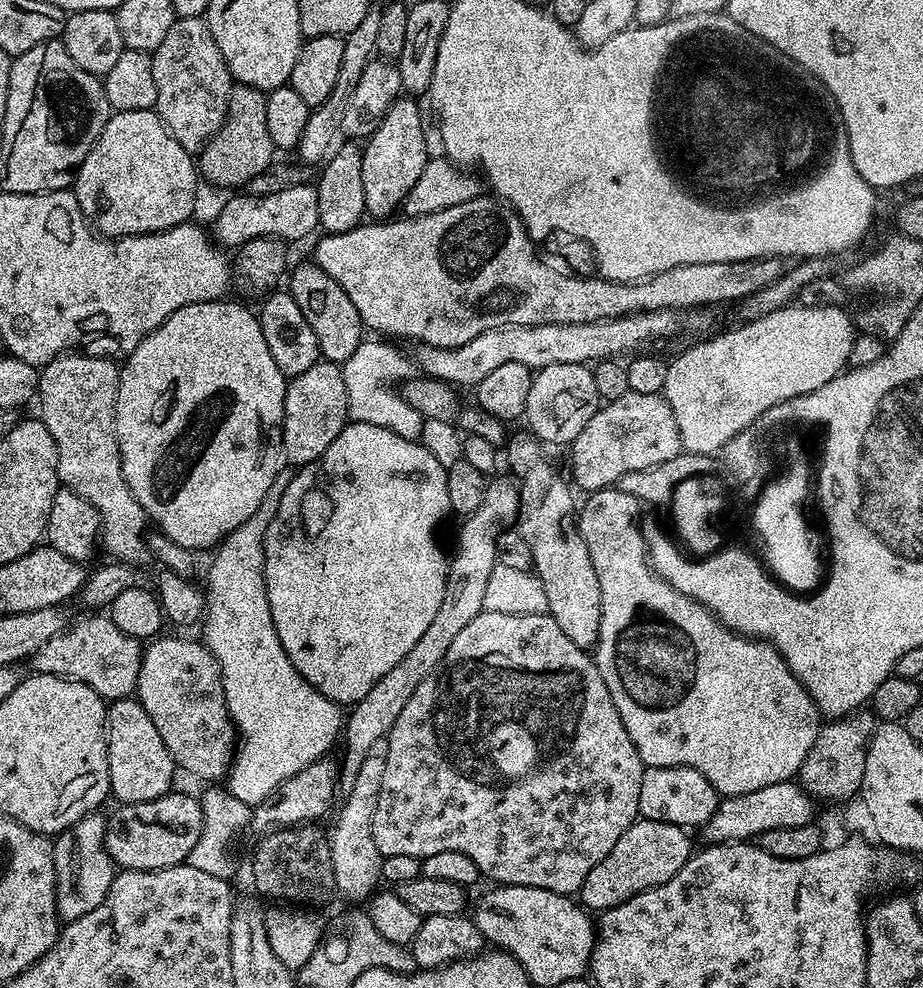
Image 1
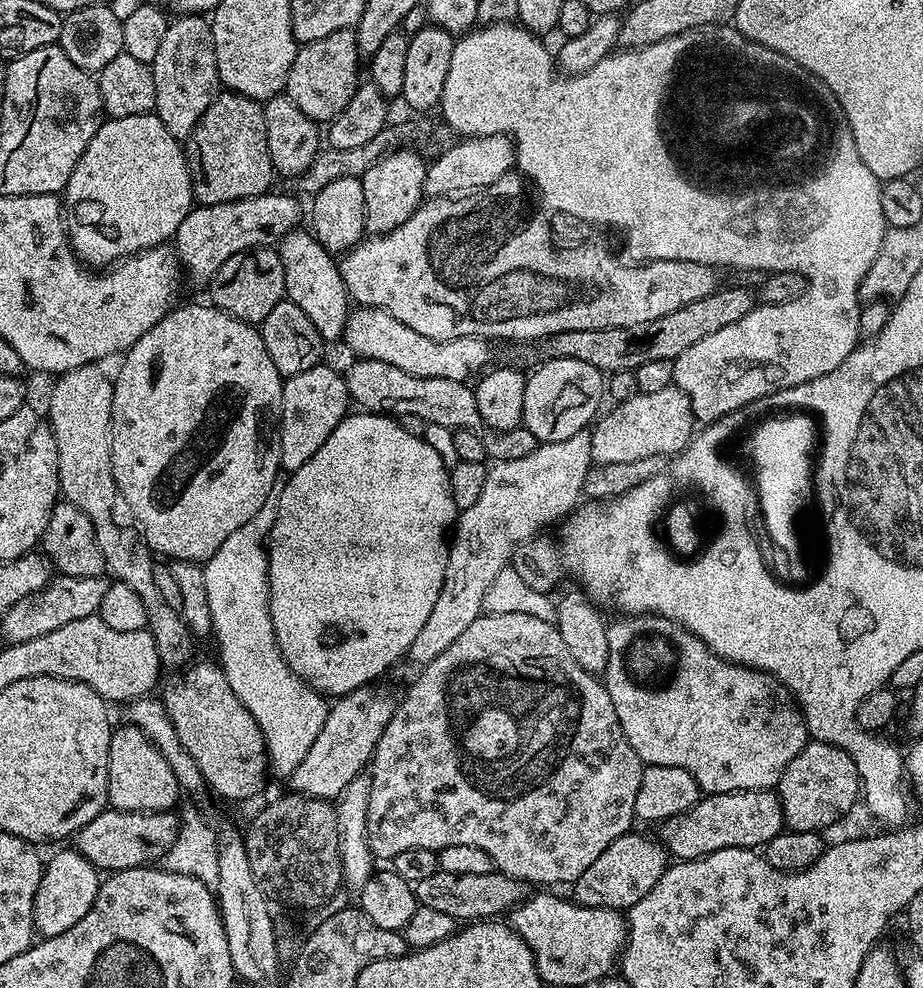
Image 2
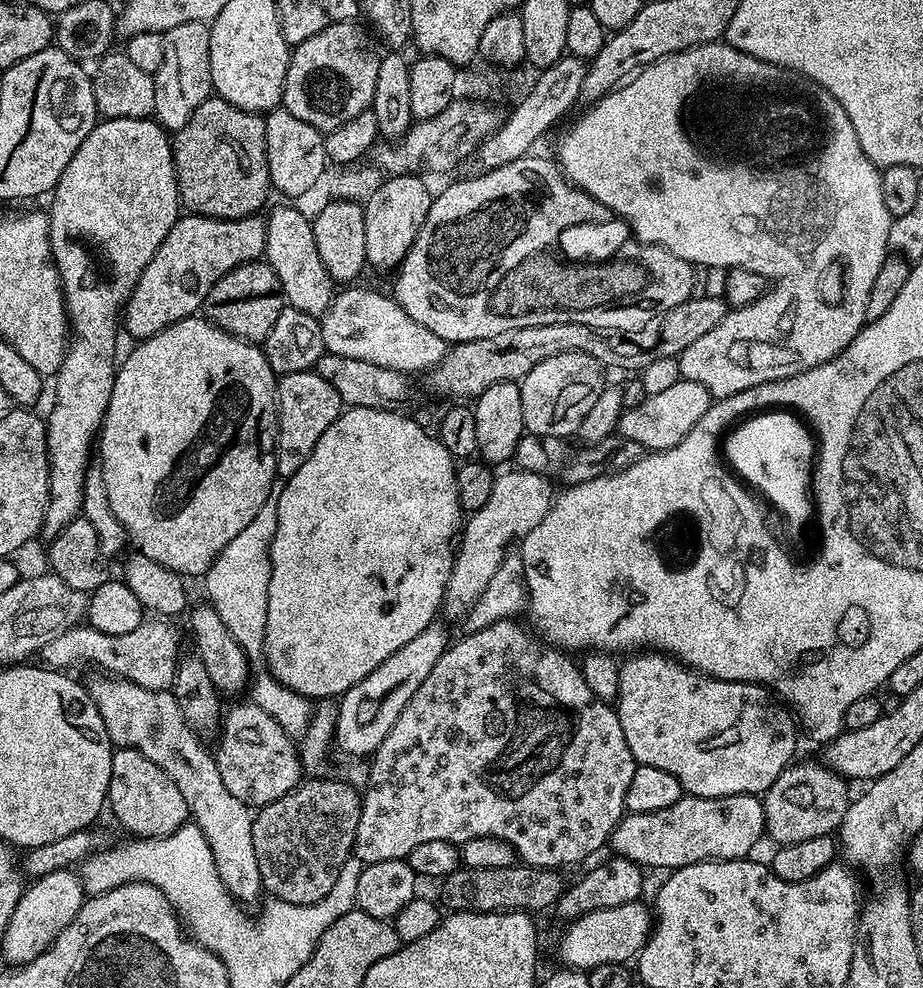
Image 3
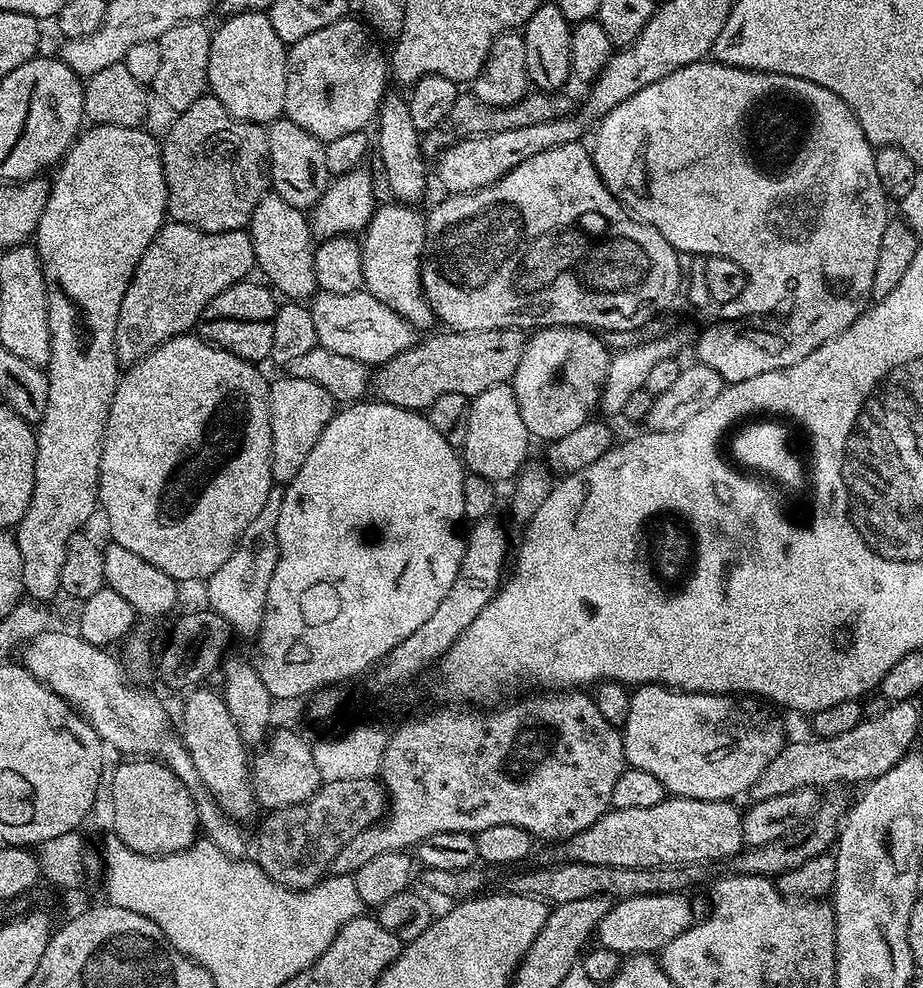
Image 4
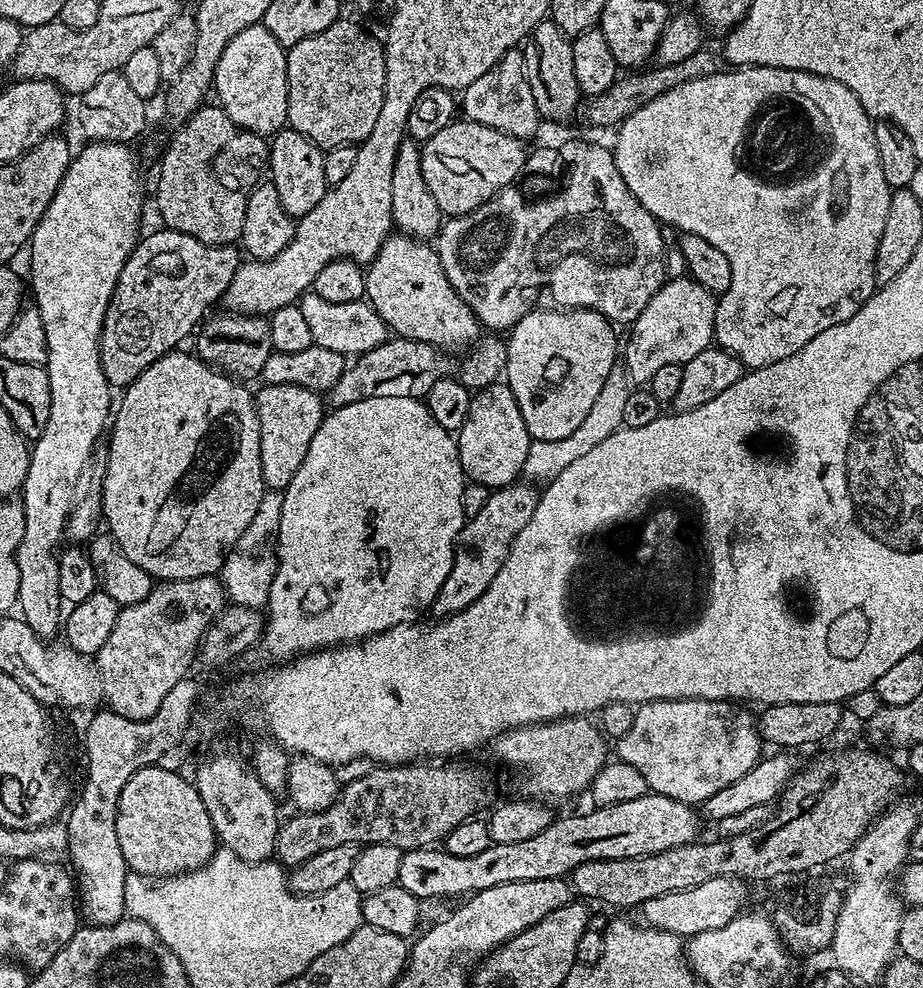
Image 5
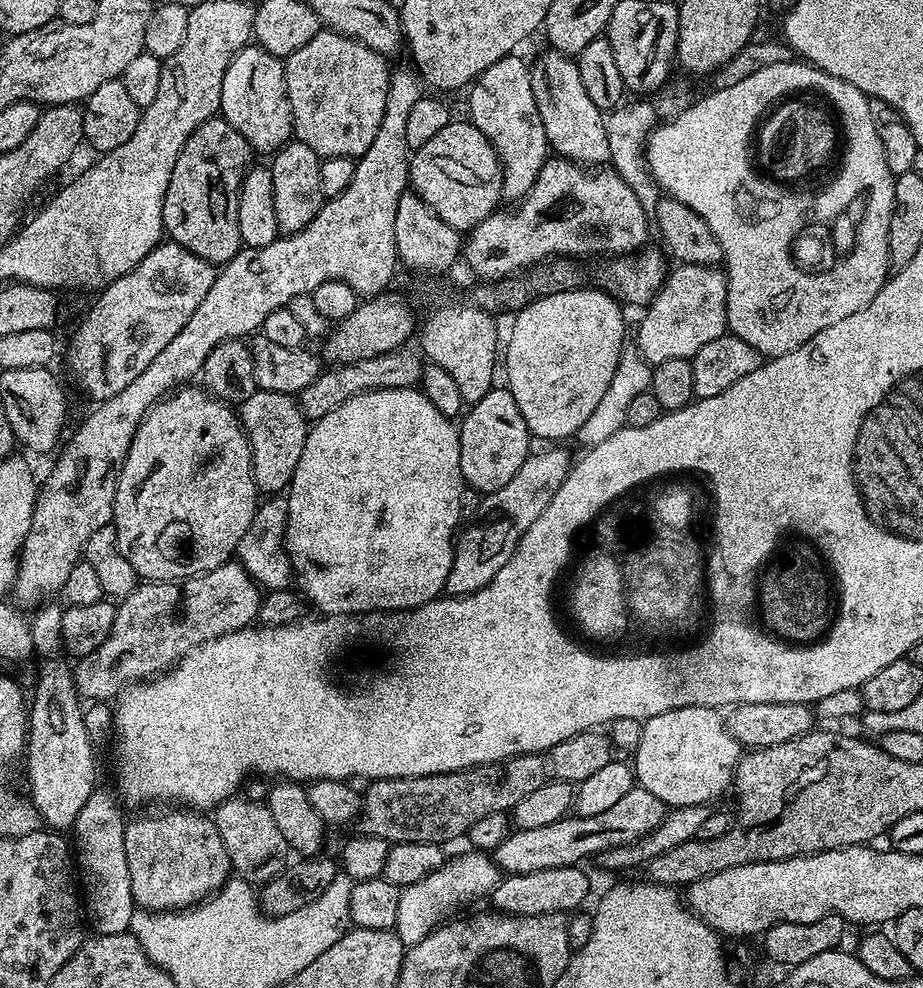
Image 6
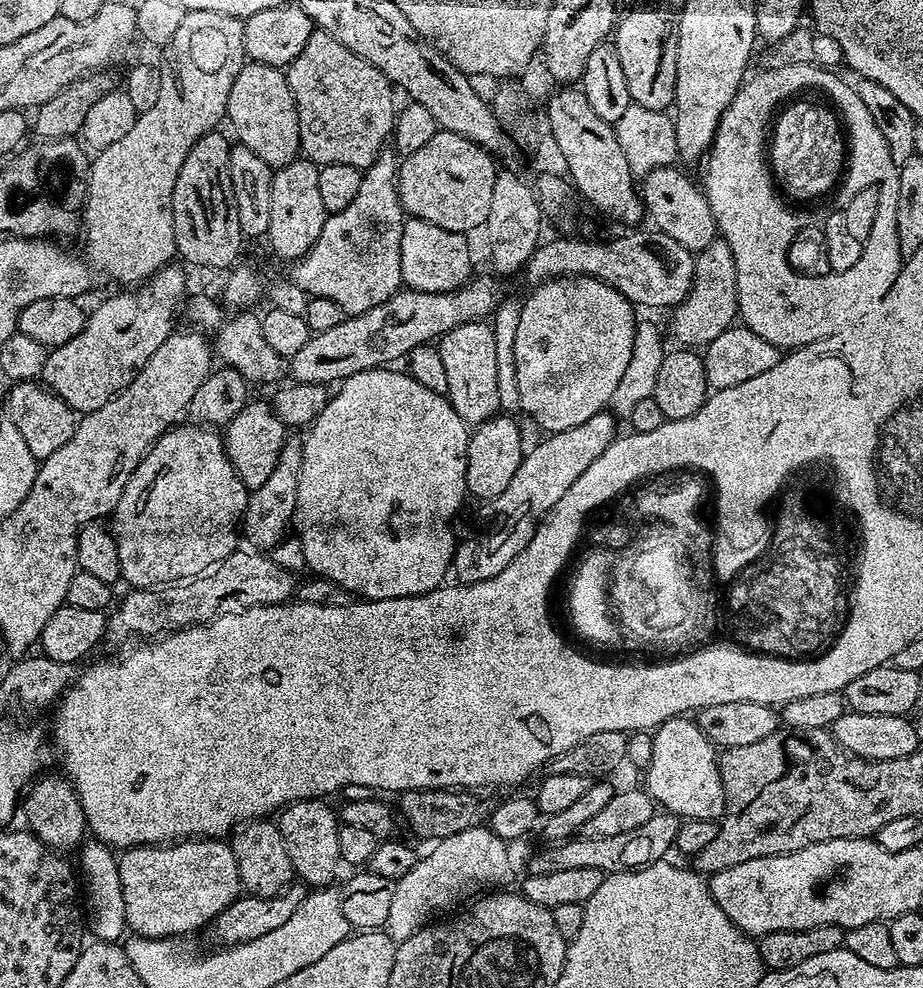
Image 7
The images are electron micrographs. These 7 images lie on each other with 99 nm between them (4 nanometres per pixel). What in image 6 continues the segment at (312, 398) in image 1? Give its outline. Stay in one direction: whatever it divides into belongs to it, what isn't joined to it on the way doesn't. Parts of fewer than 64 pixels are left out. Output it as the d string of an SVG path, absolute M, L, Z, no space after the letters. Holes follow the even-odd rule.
M256 391L238 406L240 426L248 439L248 446L252 451L252 469L257 489L264 494L280 494L287 489L294 478L294 470L298 470L298 458L302 458L302 446L306 446L306 438L310 427L303 408L300 407L295 395L287 396L277 392Z

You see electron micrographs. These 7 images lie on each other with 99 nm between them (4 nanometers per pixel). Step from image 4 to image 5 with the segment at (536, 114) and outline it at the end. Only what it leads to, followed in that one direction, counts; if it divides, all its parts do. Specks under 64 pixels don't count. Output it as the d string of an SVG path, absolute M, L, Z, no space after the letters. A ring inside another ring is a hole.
M701 50L690 54L690 58L684 58L682 62L652 66L647 70L636 70L631 74L621 75L614 82L614 86L610 86L610 90L581 99L578 112L581 117L584 115L586 123L593 124L596 128L610 127L611 129L613 126L619 126L626 118L630 118L634 110L646 106L646 102L654 102L654 98L666 94L666 90L674 86L682 86L682 82L690 82L694 78L706 78L718 74L725 71L725 68L726 61L723 55L716 53L715 56L712 52Z

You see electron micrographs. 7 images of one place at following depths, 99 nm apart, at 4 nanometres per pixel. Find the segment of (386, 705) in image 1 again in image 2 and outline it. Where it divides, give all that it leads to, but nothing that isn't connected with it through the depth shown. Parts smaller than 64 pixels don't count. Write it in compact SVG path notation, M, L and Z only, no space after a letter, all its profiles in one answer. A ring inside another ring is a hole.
M585 430L578 434L570 434L562 442L549 444L537 443L534 454L526 454L526 458L513 458L511 462L505 460L495 461L488 468L486 484L478 502L469 509L461 511L454 525L454 535L450 540L448 561L446 562L446 578L442 582L442 590L438 590L438 602L434 602L434 610L430 610L430 618L426 618L426 626L410 642L410 650L406 657L406 664L413 670L424 668L442 650L447 650L465 630L470 627L470 622L484 612L484 599L486 590L494 583L494 578L503 568L509 567L512 551L528 543L543 530L547 524L560 522L565 519L581 503L584 496L584 484L588 481L588 472L594 467L592 459L592 434Z

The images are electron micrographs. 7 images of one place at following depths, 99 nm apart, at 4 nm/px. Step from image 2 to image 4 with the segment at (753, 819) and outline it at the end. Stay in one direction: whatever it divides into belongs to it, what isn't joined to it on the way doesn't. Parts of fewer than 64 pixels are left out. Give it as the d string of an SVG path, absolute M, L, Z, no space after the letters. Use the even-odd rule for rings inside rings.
M669 795L662 802L658 802L658 806L649 806L649 808L635 810L612 808L602 818L598 818L598 822L594 822L594 826L590 826L586 830L574 834L569 840L563 841L563 859L568 862L586 862L587 864L614 866L615 868L659 868L661 866L700 866L705 863L703 860L724 860L727 856L732 858L745 847L745 842L742 838L742 812L741 809L736 809L734 805L735 803L732 800L699 800L698 798Z

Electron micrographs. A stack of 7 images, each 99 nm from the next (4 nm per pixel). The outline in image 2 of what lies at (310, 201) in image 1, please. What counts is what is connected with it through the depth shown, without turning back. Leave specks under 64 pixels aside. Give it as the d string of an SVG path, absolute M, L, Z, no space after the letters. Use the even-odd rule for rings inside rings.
M269 190L261 196L235 200L229 204L202 204L186 214L174 237L174 251L181 265L196 280L211 281L216 271L234 254L251 248L263 248L297 231L300 224L300 204L297 197L283 196Z

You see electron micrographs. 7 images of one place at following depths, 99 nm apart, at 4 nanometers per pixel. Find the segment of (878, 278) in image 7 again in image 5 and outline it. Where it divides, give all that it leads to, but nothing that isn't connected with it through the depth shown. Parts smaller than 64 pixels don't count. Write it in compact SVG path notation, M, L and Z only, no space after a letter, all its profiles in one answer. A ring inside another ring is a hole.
M736 66L736 67L733 67L733 68L732 68L732 69L731 69L731 70L725 70L725 71L723 71L723 72L719 72L719 73L718 73L718 74L712 74L712 75L710 75L710 76L707 76L707 77L706 77L706 78L694 78L694 79L693 79L693 80L691 80L691 81L690 81L690 82L682 82L682 86L674 86L674 87L673 87L673 88L671 88L671 89L670 89L670 90L666 90L666 94L662 94L662 95L661 95L661 96L659 96L659 97L658 97L658 98L654 98L654 102L646 102L646 106L642 106L642 107L641 107L641 108L639 108L639 109L638 109L638 110L634 110L634 114L630 114L630 118L626 118L626 119L625 119L625 120L623 120L623 122L622 122L622 123L620 123L620 124L619 124L619 126L618 126L618 127L617 127L617 128L616 128L616 129L615 129L615 132L616 132L616 144L615 144L615 143L614 143L614 147L613 147L613 148L612 148L612 156L613 156L613 158L614 158L614 159L616 159L616 165L617 165L617 166L618 166L618 174L622 174L622 182L626 182L626 186L630 186L630 194L634 194L634 198L638 198L638 202L642 202L642 206L646 206L646 210L650 210L650 214L651 214L651 215L652 215L652 217L654 217L654 218L655 218L655 220L659 220L659 221L660 221L660 223L661 223L661 225L664 225L664 226L667 226L667 227L668 227L668 224L669 224L669 226L670 226L670 227L672 227L672 228L677 228L677 230L678 230L678 231L677 231L677 233L680 233L680 234L687 234L687 235L690 235L690 236L697 236L697 237L698 237L698 238L702 238L702 239L703 239L703 240L705 240L705 241L706 241L706 242L710 242L710 246L718 246L718 250L722 250L722 254L726 254L726 258L727 258L727 259L728 259L728 260L729 260L729 262L730 262L730 278L731 278L731 279L732 279L732 281L731 281L731 282L730 282L730 290L729 290L729 291L728 291L728 292L727 292L727 293L726 293L726 294L724 294L724 295L721 295L721 296L720 296L720 297L719 297L719 299L717 299L717 301L716 301L716 313L715 313L715 314L714 314L714 340L715 340L715 343L716 343L716 344L717 344L717 345L719 345L719 347L722 347L722 348L724 348L724 349L726 349L726 350L727 350L727 351L728 351L728 352L729 352L729 353L730 353L730 354L734 354L734 355L735 355L735 356L737 356L737 358L738 358L738 359L740 359L740 363L741 363L741 364L743 364L743 365L744 365L744 367L745 367L745 369L748 369L748 370L751 370L751 369L753 369L753 368L765 368L765 367L766 367L766 366L770 366L770 365L771 365L771 364L773 364L773 363L774 363L774 362L782 362L782 358L790 358L790 357L791 357L791 356L793 356L793 354L795 354L795 352L797 352L797 351L798 351L798 350L802 350L802 346L806 346L806 342L810 342L810 338L814 338L814 337L815 337L815 336L817 336L817 335L818 335L818 334L822 334L822 330L830 330L830 326L838 326L838 325L839 325L839 324L841 324L841 323L842 323L842 322L846 322L846 321L847 321L847 320L848 320L848 319L849 319L849 318L851 318L851 316L852 316L852 315L853 315L853 314L854 314L854 313L855 313L855 312L856 312L856 311L857 311L857 310L858 310L858 309L859 309L859 308L861 308L861 307L862 307L862 306L863 306L863 304L864 304L864 303L866 303L866 302L867 302L867 301L868 301L868 300L869 300L869 299L870 299L870 297L872 297L872 293L873 293L873 292L875 292L875 291L876 291L876 289L877 289L877 287L878 287L878 285L877 285L877 282L876 282L876 255L877 255L877 254L878 254L878 242L879 242L879 241L880 241L880 239L881 239L881 238L882 238L882 230L883 230L883 229L884 229L884 228L883 228L883 227L882 227L882 226L881 226L881 224L880 224L880 220L864 220L864 216L886 216L886 214L887 214L887 213L888 213L888 211L887 211L887 210L885 210L885 208L884 208L884 200L890 200L890 198L891 198L891 197L892 197L892 193L893 193L893 189L891 189L891 188L889 188L889 186L888 186L888 183L887 183L887 182L886 182L886 174L882 174L882 162L878 162L878 142L877 142L877 141L876 141L876 139L875 139L875 138L874 138L874 130L875 130L875 129L876 129L876 124L875 124L875 123L874 123L874 121L873 121L873 119L872 119L872 117L871 117L871 116L868 116L868 115L867 115L867 114L866 114L866 110L865 110L865 109L864 109L864 107L863 107L863 106L862 106L862 102L858 102L858 98L854 98L854 94L853 94L853 93L852 93L852 92L850 92L850 91L846 91L846 89L845 89L845 88L844 88L844 87L843 87L843 86L842 86L842 85L840 85L840 84L836 84L836 83L835 83L835 82L833 82L833 81L832 81L832 80L831 80L831 79L830 79L830 78L826 78L826 77L825 77L825 76L819 76L819 75L818 75L818 74L810 74L810 73L809 73L809 72L803 72L803 71L802 71L802 70L790 70L790 69L789 69L789 68L758 68L758 67L755 67L755 66ZM840 95L844 95L844 120L843 120L843 116L842 116L842 114L841 114L841 113L840 113L840 112L839 112L839 110L838 110L838 109L836 109L836 103L838 103L838 102L839 102L839 100L840 100ZM841 116L842 116L842 136L843 136L843 132L844 132L844 144L843 144L843 140L842 140L842 136L841 136L841 133L840 133L840 132L839 132L839 131L837 131L837 132L824 132L824 128L838 128L838 124L828 124L828 120L837 120L837 121L839 121L839 120L840 120L840 119L841 119ZM771 118L773 118L773 119L775 119L775 120L781 120L781 121L783 121L783 125L785 125L785 126L786 126L786 130L787 130L787 131L788 131L788 133L789 133L789 134L791 134L791 136L792 136L792 138L793 138L793 144L795 144L795 145L796 145L796 156L795 156L795 159L794 159L794 160L792 160L792 164L789 164L789 166L788 166L788 168L784 168L784 169L774 169L774 168L770 168L770 167L767 167L767 165L764 165L764 163L763 163L763 162L762 162L762 161L761 161L761 160L760 160L760 152L759 152L759 150L758 150L758 133L760 133L760 125L762 125L762 124L763 124L763 123L764 123L764 120L767 120L767 119L771 119ZM816 144L833 144L833 146L834 146L834 147L836 147L836 148L837 148L837 149L839 149L839 148L840 148L840 147L841 147L841 144L842 144L842 151L840 151L840 150L837 150L837 152L836 152L836 153L835 153L835 154L834 154L834 155L833 155L833 156L832 156L832 160L824 160L824 148L816 148ZM832 200L836 200L836 208L844 208L844 212L840 212L840 216L836 216L836 212L828 212L828 208L832 208Z

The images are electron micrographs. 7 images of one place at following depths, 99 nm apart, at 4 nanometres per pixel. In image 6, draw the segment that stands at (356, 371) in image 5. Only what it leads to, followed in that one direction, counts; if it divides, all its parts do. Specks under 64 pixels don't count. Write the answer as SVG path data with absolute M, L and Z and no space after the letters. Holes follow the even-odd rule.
M405 346L390 354L378 354L378 358L364 358L362 362L325 367L320 376L314 378L314 382L310 382L310 386L306 386L306 390L298 394L298 403L303 408L305 417L312 422L326 418L330 410L342 406L342 402L363 392L373 392L379 388L417 387L420 376L424 373L425 361L410 349L411 347Z

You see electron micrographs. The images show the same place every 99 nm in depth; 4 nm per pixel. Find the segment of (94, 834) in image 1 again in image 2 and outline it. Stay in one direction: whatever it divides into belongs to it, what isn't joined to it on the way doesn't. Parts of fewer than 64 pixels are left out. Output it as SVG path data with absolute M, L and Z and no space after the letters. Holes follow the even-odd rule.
M68 846L52 857L47 857L44 873L38 882L38 894L34 896L34 922L36 931L41 937L66 934L74 922L86 918L86 910L94 906L94 898L100 889L101 873L91 862L76 851L75 847Z

